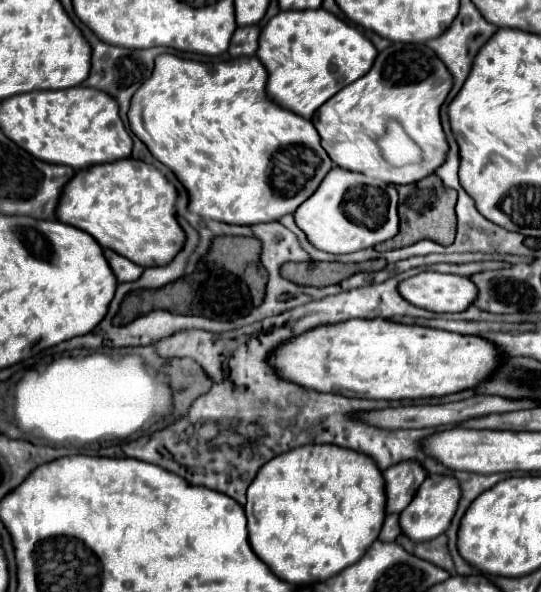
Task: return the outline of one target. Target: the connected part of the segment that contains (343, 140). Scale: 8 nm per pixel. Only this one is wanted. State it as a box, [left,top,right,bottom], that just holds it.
[313,42,453,184]

